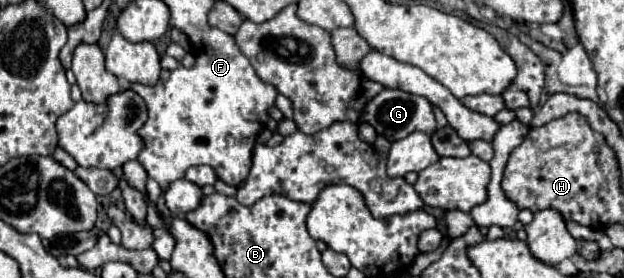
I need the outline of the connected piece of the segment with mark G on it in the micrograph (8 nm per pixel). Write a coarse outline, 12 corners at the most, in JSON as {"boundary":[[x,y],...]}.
{"boundary":[[400,89],[380,91],[358,123],[390,143],[414,131],[432,135],[430,101]]}

